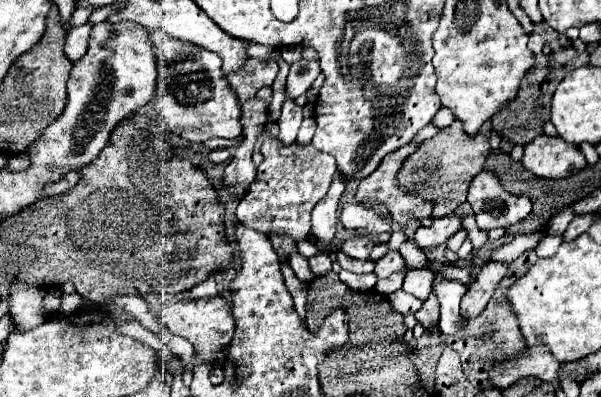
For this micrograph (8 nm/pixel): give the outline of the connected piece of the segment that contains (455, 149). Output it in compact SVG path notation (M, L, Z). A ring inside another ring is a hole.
M455 120L447 128L439 130L433 138L425 140L425 144L421 144L419 150L403 162L403 166L397 174L399 186L409 192L415 192L419 196L425 196L427 200L433 200L435 218L453 214L453 210L461 202L465 202L469 182L483 170L483 162L491 150L489 132L491 132L491 120L487 120L481 126L481 132L477 132L477 136L465 136L461 122Z

